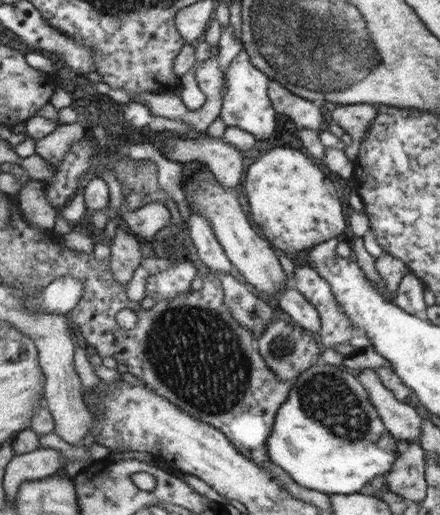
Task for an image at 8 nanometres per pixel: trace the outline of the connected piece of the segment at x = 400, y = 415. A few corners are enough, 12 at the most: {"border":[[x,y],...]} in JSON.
{"border":[[374,369],[359,381],[395,440],[422,433],[422,415],[381,384]]}

